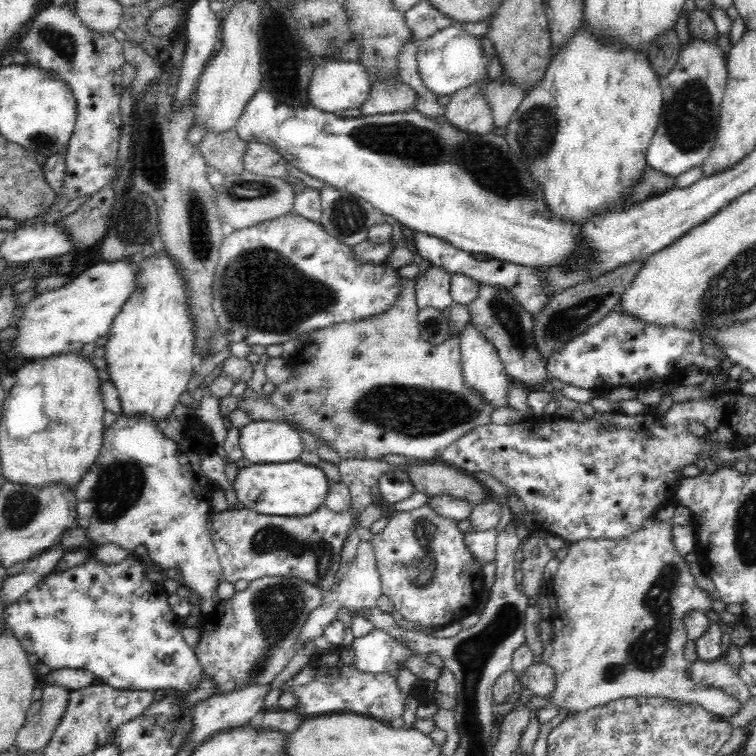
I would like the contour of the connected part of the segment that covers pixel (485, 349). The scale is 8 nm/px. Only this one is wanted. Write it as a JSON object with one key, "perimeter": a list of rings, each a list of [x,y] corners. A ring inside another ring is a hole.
{"perimeter":[[[473,320],[463,328],[459,334],[460,348],[462,357],[462,375],[469,388],[483,396],[489,404],[495,404],[497,408],[506,407],[509,404],[507,389],[509,388],[510,379],[505,371],[504,363],[500,360],[497,348],[492,341],[486,339],[478,327],[474,325]]]}

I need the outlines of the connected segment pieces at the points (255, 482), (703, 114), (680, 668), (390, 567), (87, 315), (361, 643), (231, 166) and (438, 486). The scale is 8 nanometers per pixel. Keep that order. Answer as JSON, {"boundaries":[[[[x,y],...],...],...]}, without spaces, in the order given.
{"boundaries":[[[[300,461],[279,464],[254,464],[238,470],[232,487],[244,508],[270,516],[296,516],[316,512],[324,506],[329,492],[329,477],[318,468]]],[[[692,32],[682,36],[682,48],[678,52],[678,62],[670,68],[666,75],[659,78],[664,97],[661,117],[651,143],[647,148],[647,164],[666,175],[676,178],[682,172],[700,166],[708,158],[717,137],[721,104],[727,83],[726,44],[722,44],[722,34],[716,34],[710,40],[696,38]]],[[[654,520],[654,522],[650,522],[650,526],[642,525],[638,532],[634,532],[628,538],[618,538],[618,540],[608,540],[606,538],[599,540],[587,539],[568,546],[567,556],[559,562],[556,574],[548,581],[546,588],[543,590],[549,600],[551,610],[548,620],[552,624],[552,638],[548,642],[542,642],[543,652],[541,660],[545,664],[550,665],[555,674],[557,674],[556,690],[548,698],[551,698],[550,704],[557,707],[558,714],[560,711],[567,709],[568,715],[571,715],[589,708],[605,705],[608,701],[639,696],[668,697],[668,699],[674,699],[680,701],[680,703],[698,704],[706,711],[714,713],[721,718],[730,718],[741,707],[741,704],[733,696],[726,694],[723,690],[706,688],[701,686],[701,684],[695,684],[688,677],[691,663],[684,656],[686,642],[688,641],[684,620],[688,612],[712,610],[712,602],[710,601],[709,593],[696,586],[694,576],[690,573],[690,567],[688,567],[688,561],[684,560],[684,556],[682,556],[674,544],[675,542],[672,542],[672,522],[664,524],[660,520]]],[[[423,505],[410,511],[400,511],[388,518],[388,526],[382,532],[372,534],[369,543],[374,551],[382,594],[392,600],[394,609],[399,614],[423,627],[424,632],[460,622],[478,608],[478,594],[480,590],[484,590],[482,564],[468,550],[464,534],[458,530],[456,520],[438,515],[430,505]]],[[[131,262],[96,264],[72,276],[66,286],[40,293],[27,302],[16,324],[18,334],[12,346],[24,358],[43,359],[93,345],[98,338],[108,334],[113,318],[134,291],[135,268],[131,268]]],[[[376,627],[365,636],[354,638],[351,650],[353,666],[359,672],[392,677],[400,672],[400,666],[408,660],[408,656],[414,656],[414,652],[400,644],[390,632]]],[[[235,129],[221,133],[206,131],[199,142],[207,166],[219,170],[224,176],[239,175],[244,171],[243,156],[246,147],[246,141],[240,139]]],[[[410,464],[408,466],[407,478],[414,485],[418,492],[423,492],[430,496],[450,495],[459,499],[466,499],[476,506],[478,503],[488,499],[488,493],[484,490],[484,484],[480,483],[474,476],[466,472],[458,472],[456,468],[451,466],[444,466],[444,464]]]]}

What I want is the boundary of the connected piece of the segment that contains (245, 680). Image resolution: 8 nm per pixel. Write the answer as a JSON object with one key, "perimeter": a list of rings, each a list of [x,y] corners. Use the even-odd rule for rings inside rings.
{"perimeter":[[[263,576],[258,580],[250,581],[247,588],[242,591],[236,591],[231,598],[222,599],[214,605],[213,611],[204,616],[202,625],[198,631],[200,638],[196,646],[194,646],[194,653],[198,657],[198,661],[203,669],[203,673],[212,676],[211,678],[218,686],[216,693],[225,693],[226,691],[234,690],[235,688],[242,688],[246,685],[268,684],[271,683],[288,665],[288,662],[292,660],[292,657],[296,654],[298,648],[296,646],[297,638],[299,637],[302,625],[309,617],[309,614],[316,610],[316,608],[322,605],[325,600],[325,593],[322,592],[322,588],[318,587],[318,584],[310,583],[306,579],[300,579],[300,577],[293,576]]]}

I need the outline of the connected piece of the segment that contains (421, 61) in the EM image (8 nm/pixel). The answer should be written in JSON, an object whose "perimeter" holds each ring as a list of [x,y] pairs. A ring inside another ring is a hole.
{"perimeter":[[[462,24],[448,25],[424,40],[415,40],[417,67],[421,81],[435,96],[453,95],[486,76],[488,60],[484,57],[480,37],[468,33]]]}

